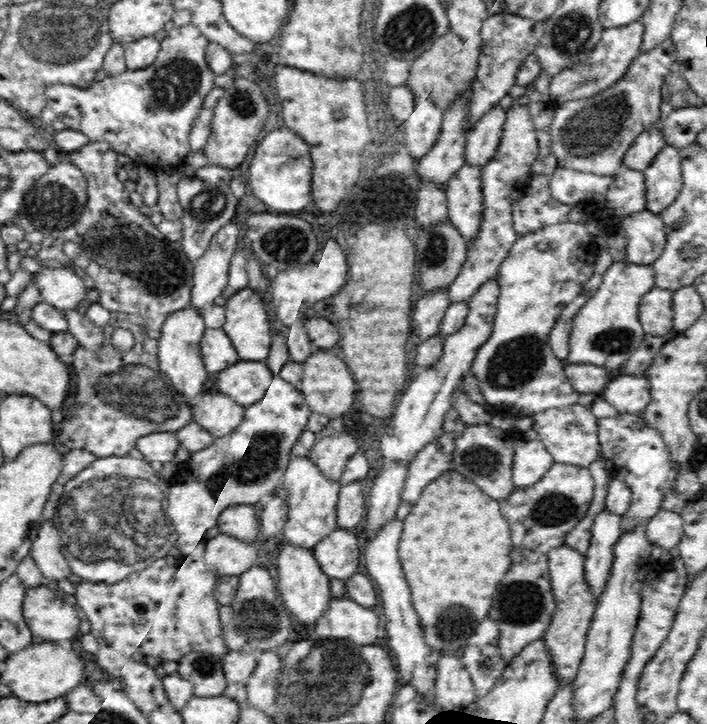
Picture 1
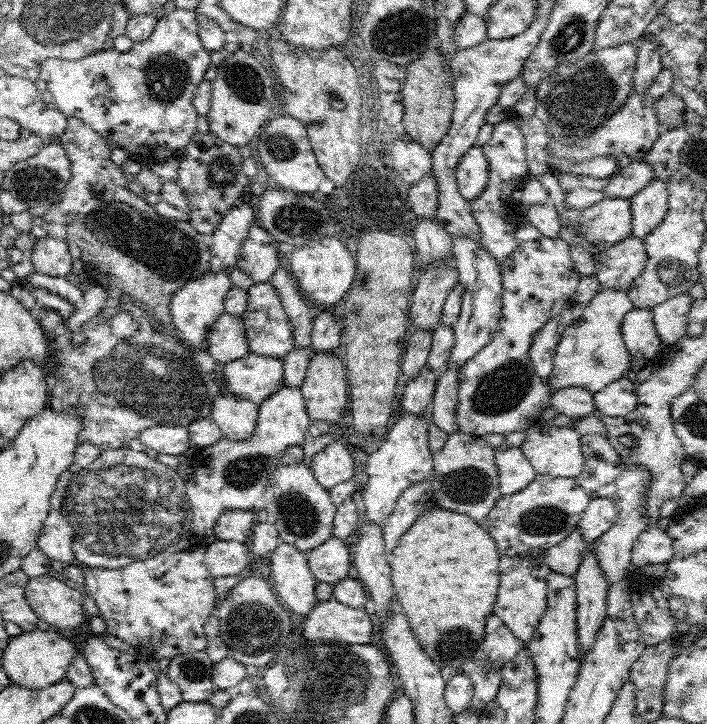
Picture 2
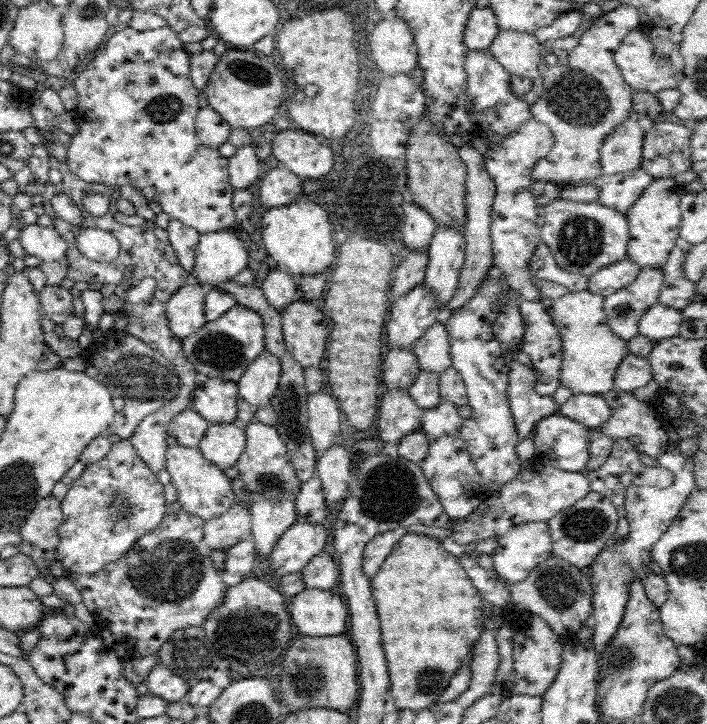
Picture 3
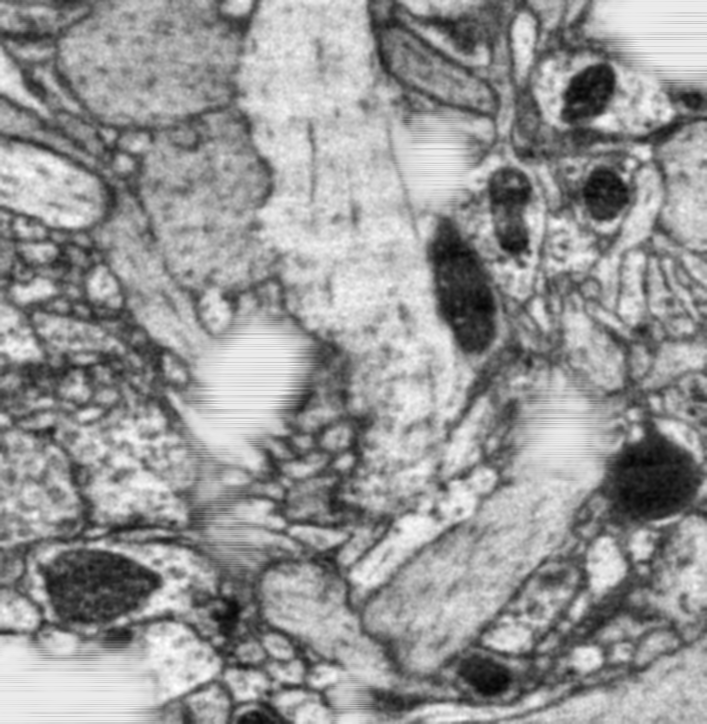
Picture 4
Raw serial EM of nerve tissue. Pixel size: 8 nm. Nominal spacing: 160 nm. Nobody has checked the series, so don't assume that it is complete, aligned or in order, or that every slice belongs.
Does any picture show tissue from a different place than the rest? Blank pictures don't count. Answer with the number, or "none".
4

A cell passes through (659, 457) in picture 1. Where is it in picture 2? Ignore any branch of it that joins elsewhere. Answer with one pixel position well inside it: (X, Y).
(605, 477)

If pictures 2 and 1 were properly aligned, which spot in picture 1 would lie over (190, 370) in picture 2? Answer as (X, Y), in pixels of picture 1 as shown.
(175, 381)

